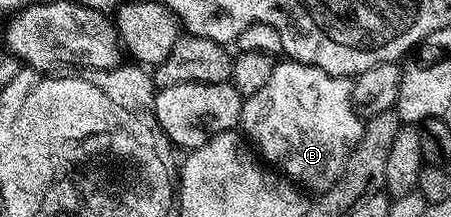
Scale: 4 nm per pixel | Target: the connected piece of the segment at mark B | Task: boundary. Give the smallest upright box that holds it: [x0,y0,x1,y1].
[239,63,366,194]

